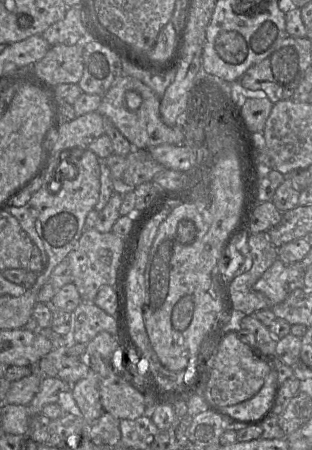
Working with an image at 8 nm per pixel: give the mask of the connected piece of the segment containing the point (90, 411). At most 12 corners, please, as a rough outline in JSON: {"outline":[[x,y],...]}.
{"outline":[[93,370],[72,386],[77,412],[87,426],[105,412],[101,378]]}

